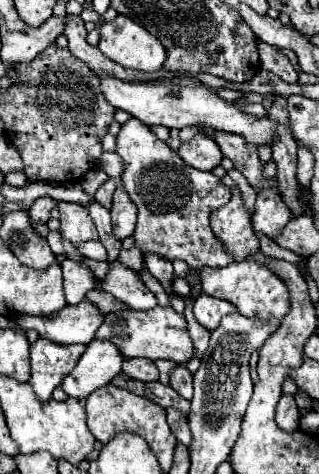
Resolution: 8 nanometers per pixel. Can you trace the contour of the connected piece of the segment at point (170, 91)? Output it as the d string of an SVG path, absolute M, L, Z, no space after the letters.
M99 74L101 78L101 90L107 98L107 102L119 110L129 112L133 118L141 120L147 126L153 124L163 124L167 128L183 128L183 126L191 126L191 124L201 124L207 122L211 128L219 128L225 132L233 132L233 134L243 134L249 142L259 144L271 144L273 142L273 128L275 124L269 120L269 116L265 118L257 118L251 114L241 112L239 108L231 106L229 102L221 100L221 98L207 90L206 86L161 86L161 84L147 84L147 82L121 82L115 80L111 76Z

